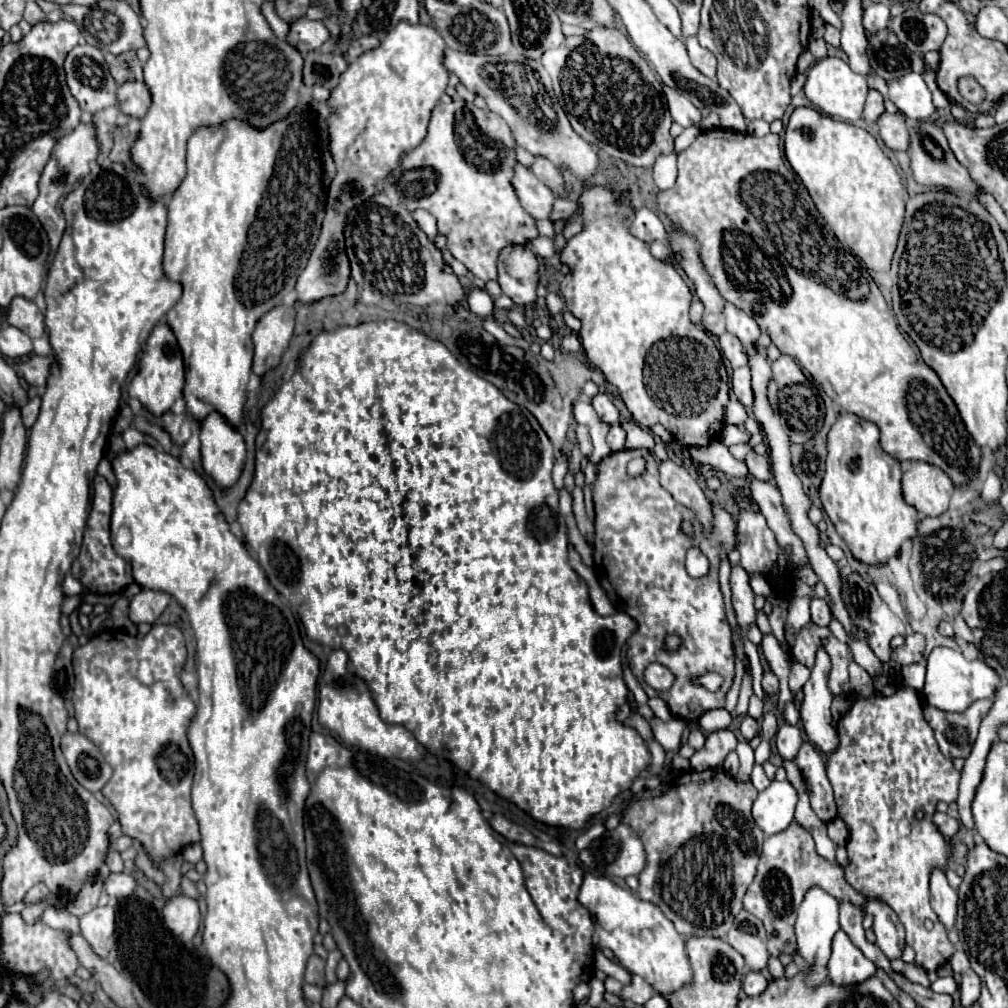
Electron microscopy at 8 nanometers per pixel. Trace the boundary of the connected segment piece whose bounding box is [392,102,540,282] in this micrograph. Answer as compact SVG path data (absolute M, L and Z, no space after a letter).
M440 102L432 110L432 120L428 126L428 136L420 146L402 156L402 162L392 172L396 190L400 194L400 202L408 210L424 208L438 220L438 230L448 238L448 250L456 260L460 260L476 278L484 282L498 278L498 252L506 248L506 244L528 244L538 238L536 220L524 212L518 204L518 196L512 186L516 166L516 140L508 128L508 124L490 110L478 110L470 106L470 110L462 104L444 104Z

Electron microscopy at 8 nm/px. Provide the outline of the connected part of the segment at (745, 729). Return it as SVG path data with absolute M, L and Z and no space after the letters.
M746 716L746 718L742 720L742 726L740 726L740 732L742 732L744 740L752 740L754 736L758 736L758 732L760 732L760 724L758 724L758 722L754 720L754 718Z

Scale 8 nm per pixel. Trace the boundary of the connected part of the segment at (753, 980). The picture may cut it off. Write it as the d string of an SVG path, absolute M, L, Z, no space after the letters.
M748 972L742 980L742 990L748 994L748 996L760 996L768 986L768 980L762 972Z

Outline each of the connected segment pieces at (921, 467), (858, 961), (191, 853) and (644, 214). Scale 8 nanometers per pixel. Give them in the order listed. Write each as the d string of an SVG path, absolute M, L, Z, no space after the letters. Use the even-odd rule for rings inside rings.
M912 462L902 478L904 500L924 516L940 516L948 510L954 484L936 466L926 462Z
M838 930L834 936L828 970L830 982L838 986L862 984L862 980L876 974L876 966L850 942L842 930Z
M200 843L187 846L182 853L183 860L191 864L196 864L203 858L203 850Z
M642 208L642 210L636 212L636 216L634 216L632 224L630 224L630 232L632 232L636 238L640 238L640 240L644 240L644 242L648 242L648 244L654 242L654 240L660 240L662 244L670 246L668 232L666 232L664 224L662 224L660 218L658 218L652 210L648 210L648 208Z

